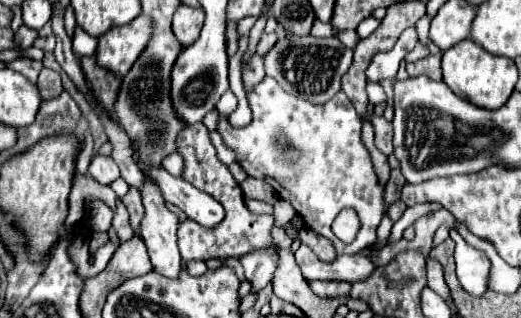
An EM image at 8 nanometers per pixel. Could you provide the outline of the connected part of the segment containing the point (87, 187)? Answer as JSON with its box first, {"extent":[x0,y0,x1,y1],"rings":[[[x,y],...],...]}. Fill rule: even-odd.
{"extent":[65,173,117,231],"rings":[[[75,173],[73,187],[71,187],[69,195],[69,215],[65,220],[65,225],[69,227],[69,231],[73,231],[75,225],[81,222],[84,216],[84,201],[87,197],[101,199],[103,203],[109,205],[111,211],[115,209],[115,203],[117,203],[117,195],[115,195],[115,191],[111,187],[97,183],[95,179],[91,179],[87,175]]]}

